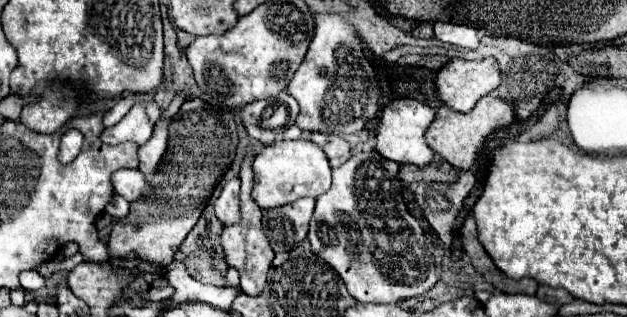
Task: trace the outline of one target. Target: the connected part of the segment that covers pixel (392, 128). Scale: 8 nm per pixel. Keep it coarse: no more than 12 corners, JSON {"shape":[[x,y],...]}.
{"shape":[[412,98],[382,110],[376,150],[398,164],[434,160],[436,112]]}

